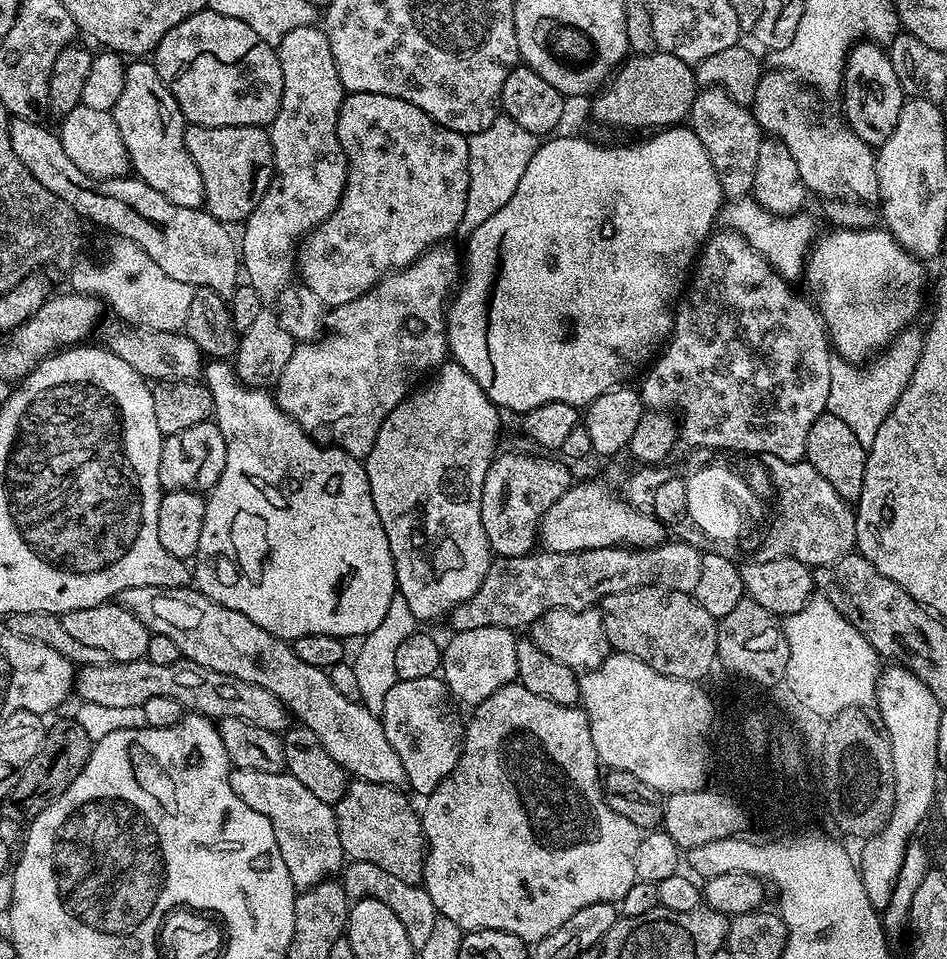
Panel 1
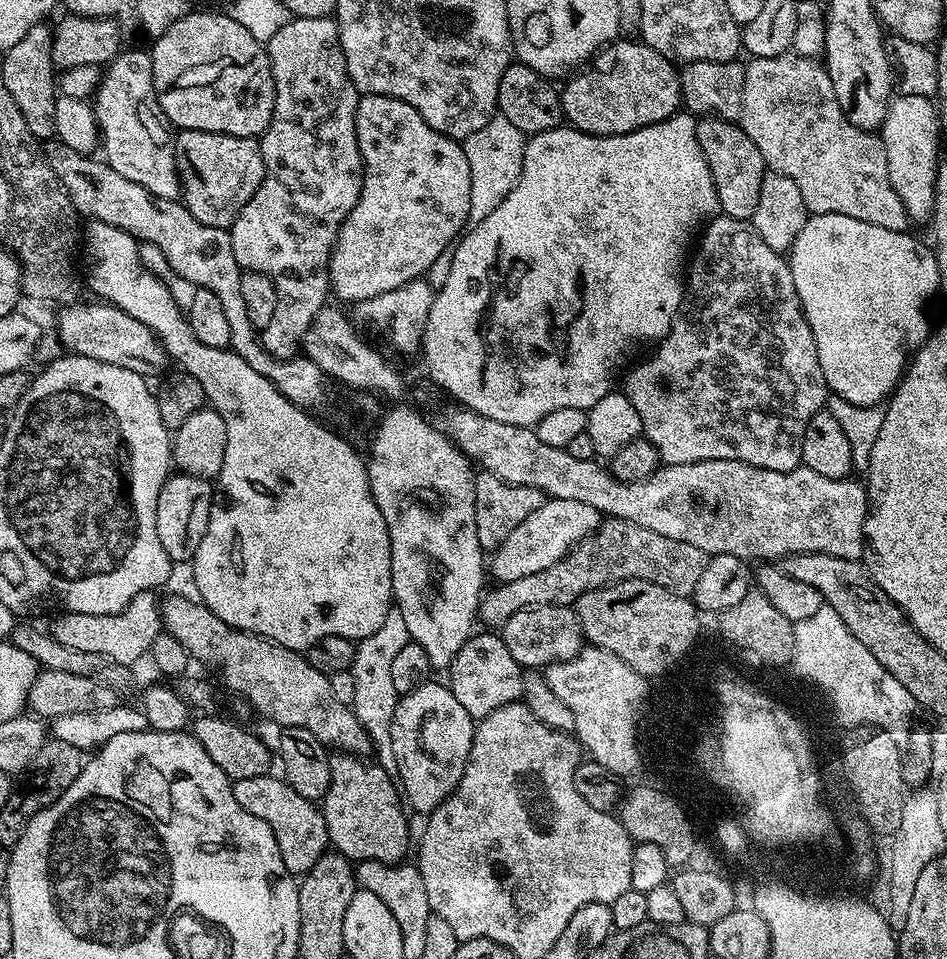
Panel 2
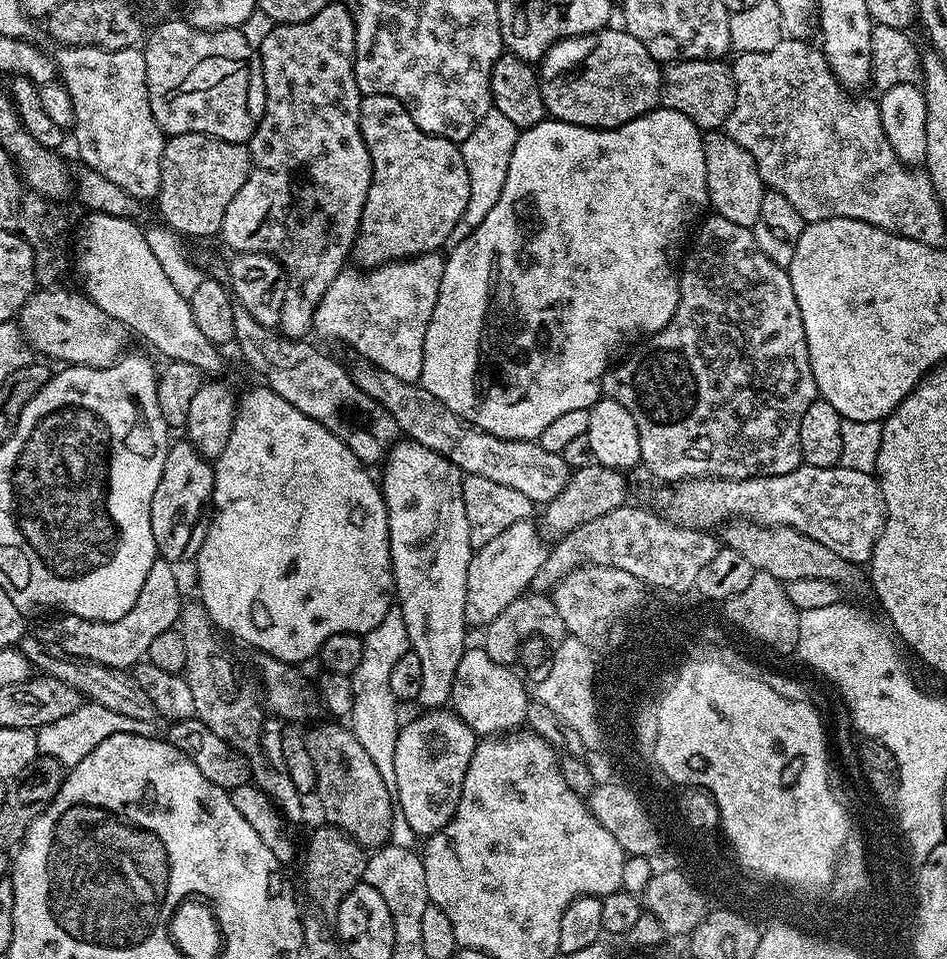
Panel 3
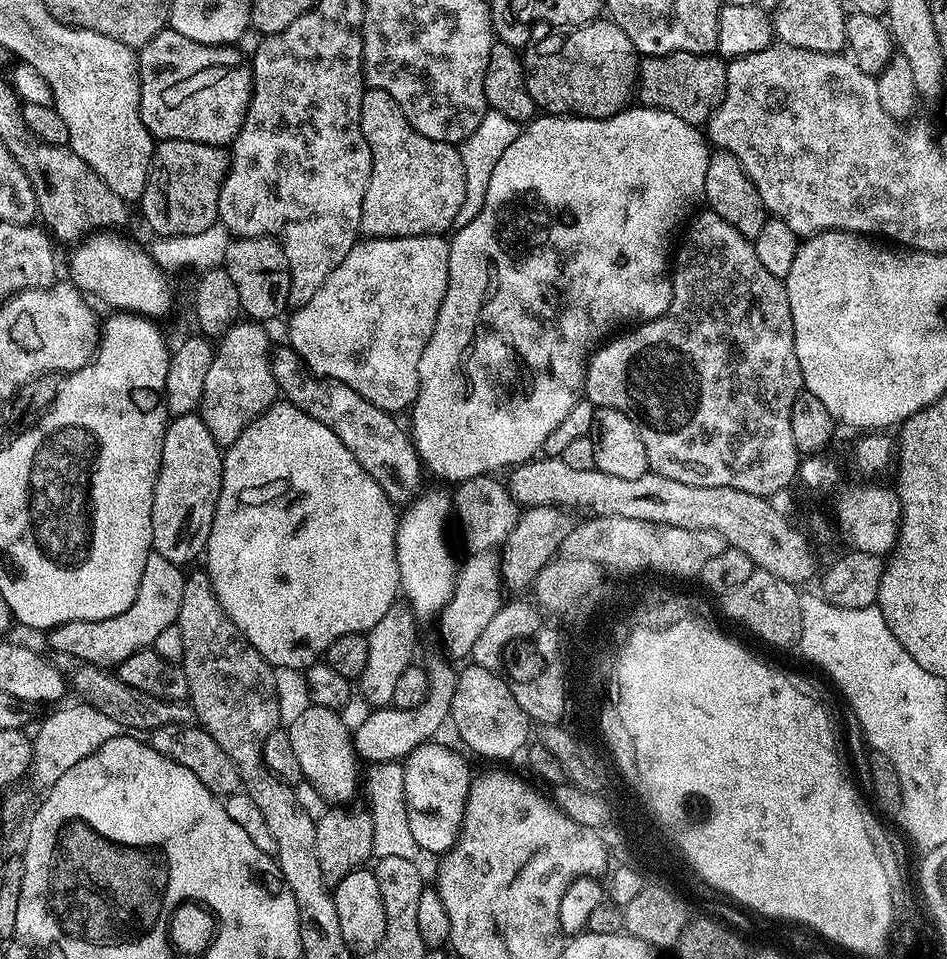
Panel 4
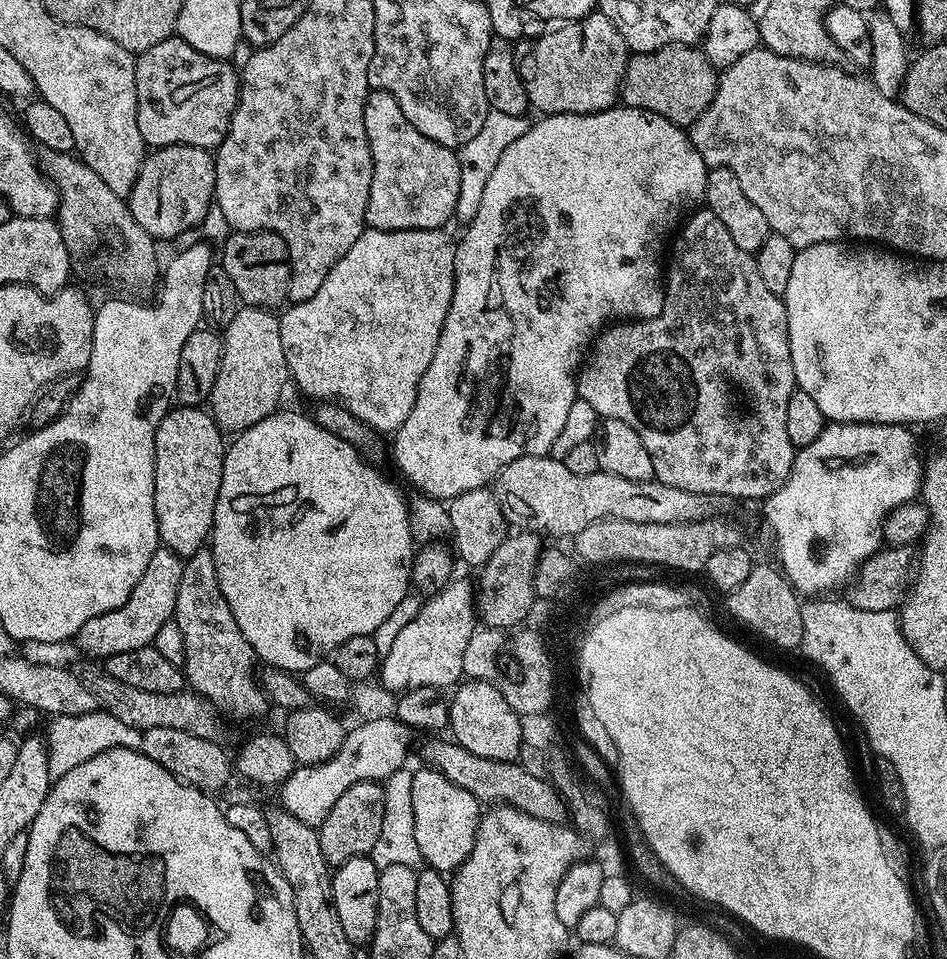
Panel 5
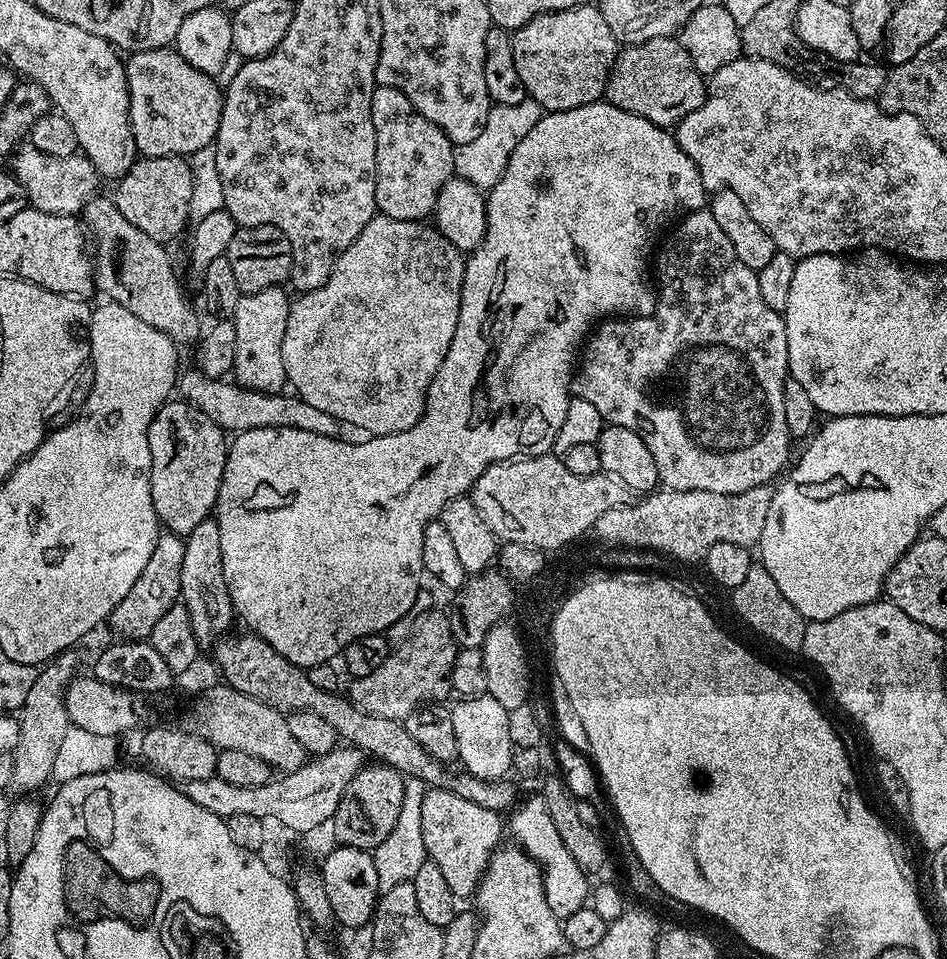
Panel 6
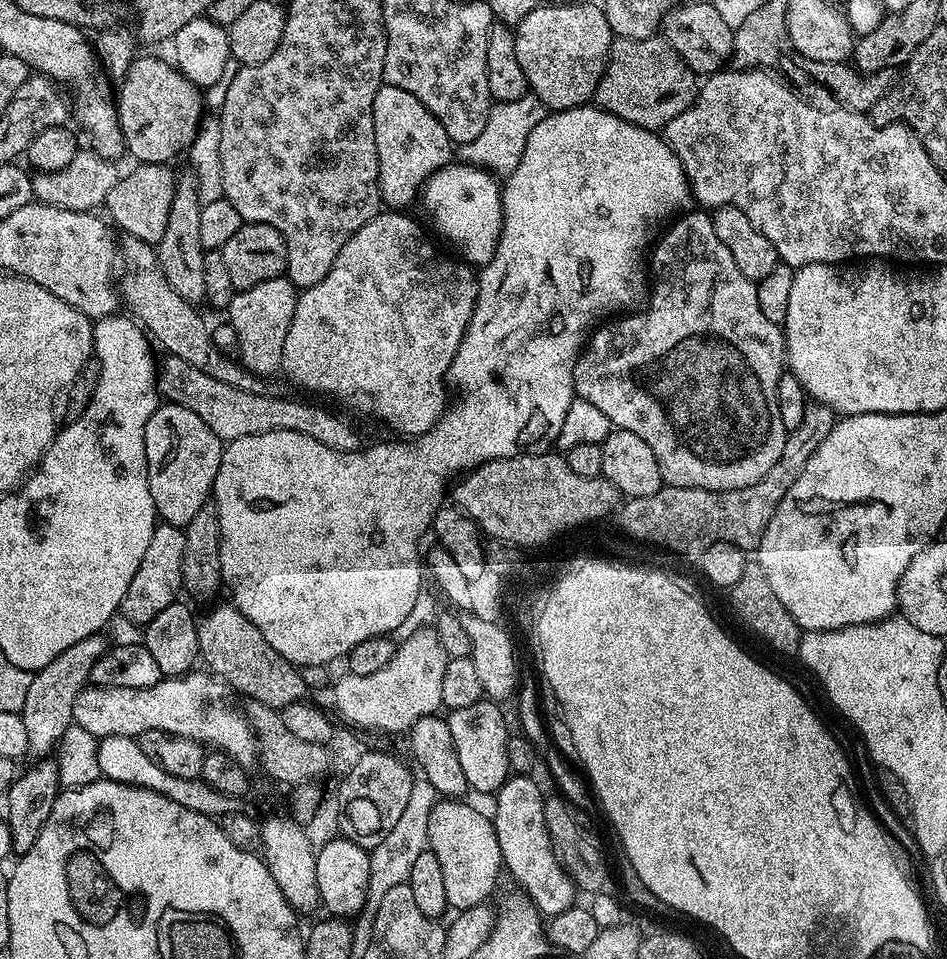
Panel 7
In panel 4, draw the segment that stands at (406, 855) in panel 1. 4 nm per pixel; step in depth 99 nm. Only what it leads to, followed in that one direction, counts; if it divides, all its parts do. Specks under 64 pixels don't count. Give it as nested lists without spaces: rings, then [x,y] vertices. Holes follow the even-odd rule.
[[[314,703],[307,707],[286,724],[298,766],[302,766],[306,783],[314,786],[329,805],[347,805],[347,800],[354,799],[356,791],[360,792],[362,788],[362,764],[356,754],[353,729],[344,725],[345,717],[341,713]]]

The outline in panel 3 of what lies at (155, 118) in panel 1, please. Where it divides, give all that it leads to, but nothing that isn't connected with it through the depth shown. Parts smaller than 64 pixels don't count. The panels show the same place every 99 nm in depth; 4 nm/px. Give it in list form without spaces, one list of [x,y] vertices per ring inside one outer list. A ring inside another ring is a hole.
[[[60,46],[55,49],[54,59],[56,61],[56,70],[58,73],[59,83],[70,94],[70,102],[74,102],[74,133],[76,132],[76,152],[80,155],[80,164],[85,168],[93,168],[98,174],[102,174],[102,178],[110,178],[110,182],[114,182],[114,186],[122,186],[122,190],[126,190],[126,194],[136,197],[137,201],[151,201],[160,193],[160,179],[162,178],[162,150],[164,149],[164,141],[166,133],[158,126],[158,122],[154,122],[154,114],[150,110],[150,102],[148,101],[148,87],[146,86],[146,58],[143,51],[139,47],[123,48],[122,50],[110,50],[107,52],[105,48],[70,48]]]

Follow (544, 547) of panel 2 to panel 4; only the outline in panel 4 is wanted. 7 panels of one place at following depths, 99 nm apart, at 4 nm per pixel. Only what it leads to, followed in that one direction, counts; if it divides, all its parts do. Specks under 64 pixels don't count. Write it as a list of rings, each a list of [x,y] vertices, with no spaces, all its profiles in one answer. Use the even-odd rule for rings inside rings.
[[[495,551],[477,552],[467,557],[469,560],[459,565],[456,585],[450,602],[438,617],[440,632],[444,635],[444,644],[456,656],[471,657],[475,640],[490,623],[490,618],[498,614],[502,597],[501,561]]]

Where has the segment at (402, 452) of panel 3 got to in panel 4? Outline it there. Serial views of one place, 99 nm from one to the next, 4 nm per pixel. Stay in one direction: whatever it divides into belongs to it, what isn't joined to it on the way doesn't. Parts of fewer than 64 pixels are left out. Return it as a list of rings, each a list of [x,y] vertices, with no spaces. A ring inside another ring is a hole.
[[[421,491],[399,513],[396,525],[396,557],[400,567],[400,592],[412,615],[417,621],[424,622],[439,617],[450,602],[456,585],[458,560],[452,557],[452,548],[448,545],[448,536],[444,527],[454,504],[444,492]],[[444,660],[427,661],[428,693],[418,706],[410,710],[401,708],[375,709],[371,714],[372,728],[366,725],[355,725],[354,743],[356,754],[364,762],[400,762],[411,754],[418,746],[429,743],[432,736],[443,724],[449,723],[454,702],[454,686],[456,685],[457,669],[451,668]]]

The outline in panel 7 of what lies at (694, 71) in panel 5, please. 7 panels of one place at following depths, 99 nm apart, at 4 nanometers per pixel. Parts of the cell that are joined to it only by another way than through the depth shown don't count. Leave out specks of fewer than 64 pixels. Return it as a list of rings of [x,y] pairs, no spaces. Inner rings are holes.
[[[659,35],[645,40],[613,39],[608,64],[596,87],[595,107],[639,128],[663,130],[682,110],[696,101],[698,77],[678,53]]]

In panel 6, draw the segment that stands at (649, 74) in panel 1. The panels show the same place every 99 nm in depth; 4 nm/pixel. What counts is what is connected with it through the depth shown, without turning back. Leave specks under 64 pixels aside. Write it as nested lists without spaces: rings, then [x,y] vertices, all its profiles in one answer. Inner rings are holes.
[[[586,2],[577,8],[567,8],[565,12],[542,12],[515,29],[511,38],[518,78],[522,78],[525,93],[538,102],[545,113],[574,110],[578,106],[597,103],[603,97],[616,61],[618,41],[595,3]]]

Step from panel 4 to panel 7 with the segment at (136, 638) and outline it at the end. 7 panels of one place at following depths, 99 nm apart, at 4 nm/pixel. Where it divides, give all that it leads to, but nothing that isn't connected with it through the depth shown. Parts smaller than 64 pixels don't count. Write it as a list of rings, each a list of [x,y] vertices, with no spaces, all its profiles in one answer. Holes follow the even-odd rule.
[[[163,522],[157,523],[154,534],[150,534],[150,543],[146,546],[146,555],[142,557],[142,566],[130,578],[130,586],[120,603],[120,612],[132,624],[149,624],[166,606],[177,603],[181,595],[184,579],[182,578],[182,558],[186,550],[184,528]]]

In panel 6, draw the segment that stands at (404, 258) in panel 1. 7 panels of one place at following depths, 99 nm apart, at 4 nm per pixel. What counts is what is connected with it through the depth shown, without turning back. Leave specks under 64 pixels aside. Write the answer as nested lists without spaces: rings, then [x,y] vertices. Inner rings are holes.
[[[378,86],[370,102],[376,143],[376,210],[379,215],[399,220],[427,221],[435,213],[438,194],[454,176],[454,147],[451,140],[422,118],[402,90]]]

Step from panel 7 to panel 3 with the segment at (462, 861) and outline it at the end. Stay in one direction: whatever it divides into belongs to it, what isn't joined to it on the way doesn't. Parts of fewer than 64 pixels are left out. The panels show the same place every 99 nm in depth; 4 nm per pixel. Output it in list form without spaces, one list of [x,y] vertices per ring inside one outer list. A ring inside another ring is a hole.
[[[424,710],[396,733],[394,746],[394,800],[399,815],[410,822],[417,837],[427,838],[440,832],[454,818],[462,794],[462,782],[470,766],[470,758],[478,743],[475,732],[451,710]]]

